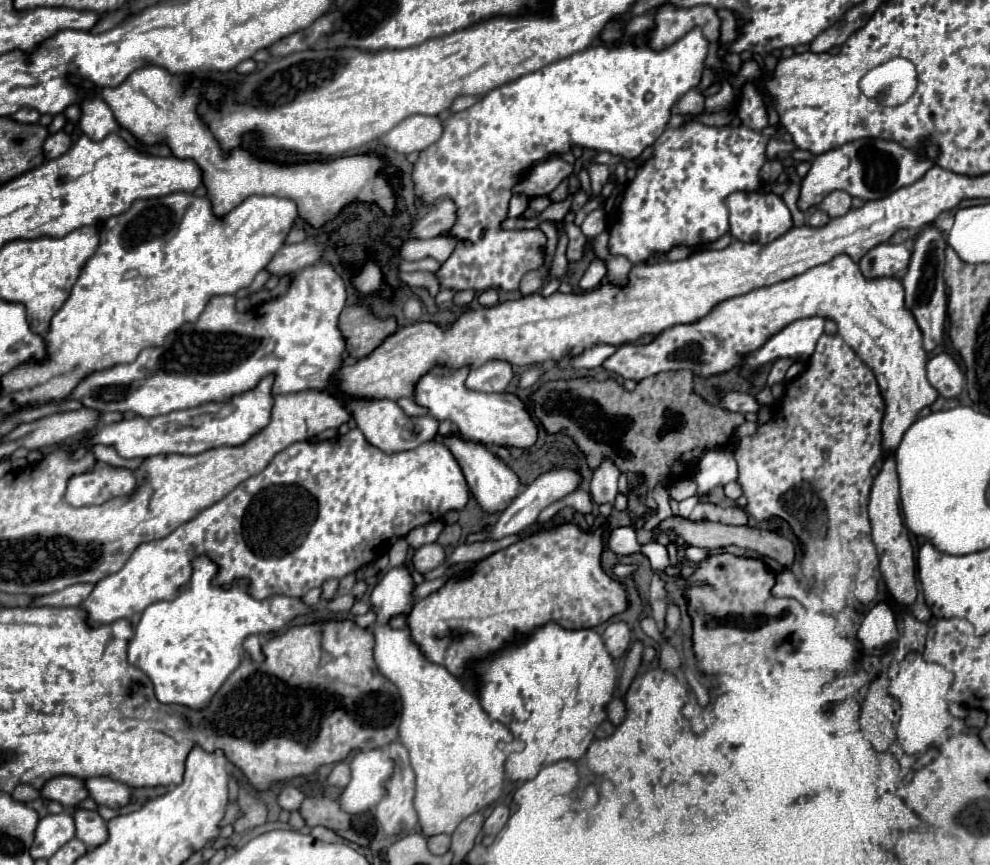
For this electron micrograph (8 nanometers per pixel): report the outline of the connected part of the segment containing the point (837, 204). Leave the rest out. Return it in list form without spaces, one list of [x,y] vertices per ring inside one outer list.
[[[832,191],[830,197],[826,197],[820,203],[820,209],[834,219],[834,217],[846,215],[846,211],[850,211],[850,203],[852,203],[852,197],[846,191]]]

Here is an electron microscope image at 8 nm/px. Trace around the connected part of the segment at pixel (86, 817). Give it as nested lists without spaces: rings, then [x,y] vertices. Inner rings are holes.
[[[76,807],[72,811],[72,819],[76,825],[76,837],[86,843],[86,847],[98,847],[106,841],[106,821],[98,815],[98,811],[86,811]]]

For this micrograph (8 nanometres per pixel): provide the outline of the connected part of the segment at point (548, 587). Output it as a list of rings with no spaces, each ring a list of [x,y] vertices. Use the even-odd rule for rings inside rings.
[[[562,523],[558,527],[540,529],[530,537],[524,537],[514,545],[474,563],[468,575],[448,577],[438,591],[416,601],[408,613],[394,615],[390,619],[390,627],[408,627],[412,641],[420,647],[424,657],[436,665],[446,667],[452,675],[460,679],[462,671],[466,671],[466,663],[474,663],[474,659],[486,659],[486,655],[502,651],[502,643],[510,643],[514,635],[526,635],[526,631],[534,631],[534,627],[542,627],[542,623],[554,621],[560,627],[570,629],[598,627],[610,617],[620,615],[630,607],[624,583],[610,577],[602,569],[604,535],[608,533],[608,529],[608,523],[604,523],[592,533],[582,531],[576,523]]]

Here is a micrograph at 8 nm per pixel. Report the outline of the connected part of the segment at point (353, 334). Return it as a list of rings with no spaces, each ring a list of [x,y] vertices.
[[[362,305],[344,307],[338,325],[346,339],[346,351],[354,359],[366,357],[370,351],[374,351],[382,343],[382,339],[388,337],[388,333],[396,331],[394,317],[380,321],[372,317],[368,309]]]

